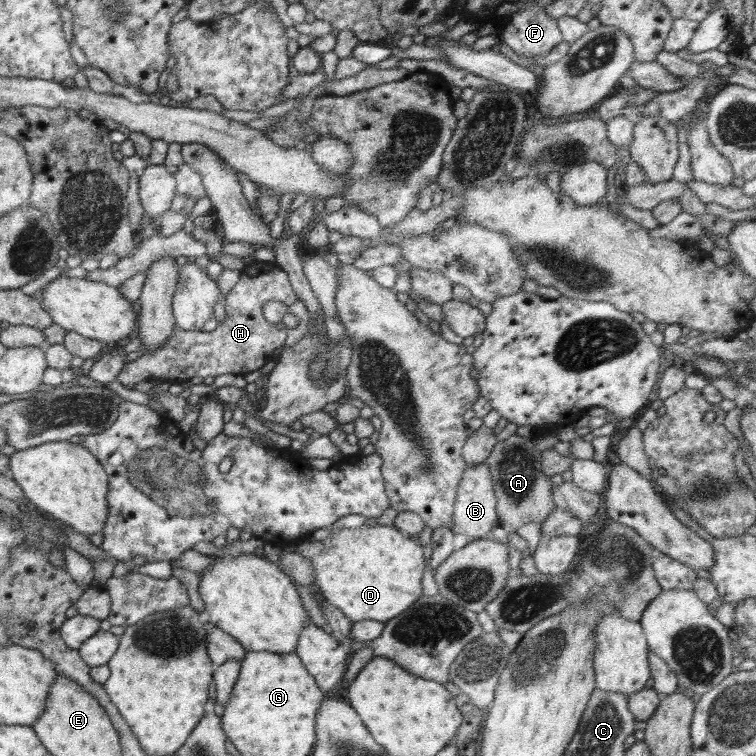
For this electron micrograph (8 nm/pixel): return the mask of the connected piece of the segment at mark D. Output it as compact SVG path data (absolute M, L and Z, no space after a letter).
M364 524L353 529L344 527L324 540L300 541L293 550L312 561L320 595L336 608L340 608L353 623L369 619L386 624L388 620L406 612L412 603L423 596L421 580L426 567L424 548L417 542L416 537L404 535L396 527L379 524Z

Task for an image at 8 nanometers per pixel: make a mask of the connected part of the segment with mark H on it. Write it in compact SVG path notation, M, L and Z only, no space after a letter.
M253 258L246 262L236 285L226 294L226 317L212 332L174 329L163 347L152 354L144 354L134 362L128 362L117 376L118 382L129 388L141 380L156 379L169 384L187 382L194 376L220 376L221 374L246 375L274 361L286 339L284 328L270 323L262 315L262 306L277 300L290 306L297 299L289 276L277 263L267 263Z

